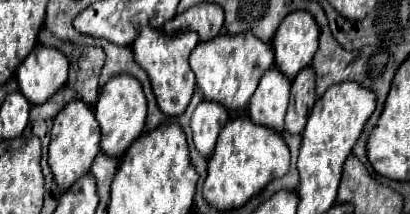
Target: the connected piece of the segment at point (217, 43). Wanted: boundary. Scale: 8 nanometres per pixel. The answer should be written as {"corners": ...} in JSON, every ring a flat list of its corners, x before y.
{"corners":[[219,35,207,43,199,43,189,57,191,69,197,77,197,87,207,101,223,103,223,107,237,111,249,105,263,73,273,67,275,57,271,45,263,43,255,35]]}

